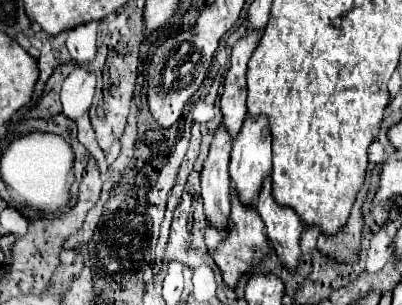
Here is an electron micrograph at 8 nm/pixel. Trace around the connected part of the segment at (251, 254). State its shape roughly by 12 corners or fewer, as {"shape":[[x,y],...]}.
{"shape":[[232,198],[226,234],[208,228],[208,254],[234,288],[268,256],[264,222]]}

